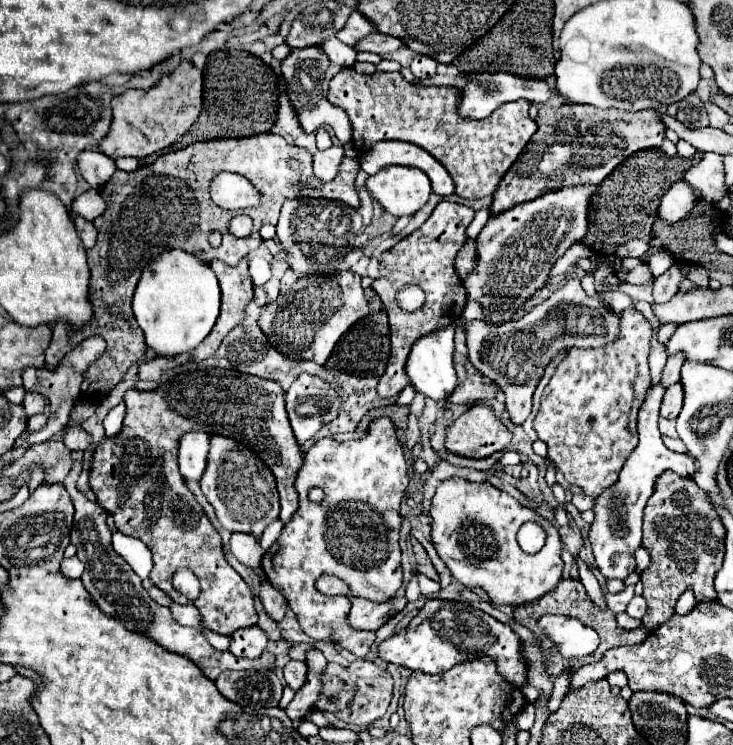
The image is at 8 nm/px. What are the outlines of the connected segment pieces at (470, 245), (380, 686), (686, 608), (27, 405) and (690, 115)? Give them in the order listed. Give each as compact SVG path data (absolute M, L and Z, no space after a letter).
M468 240L466 244L464 244L464 248L458 252L458 256L456 256L456 274L462 278L462 280L466 280L468 278L468 274L474 270L474 266L476 266L476 260L478 258L478 254L476 254L476 240Z
M358 658L350 666L328 664L324 670L324 676L322 676L322 684L324 684L324 694L316 702L316 710L332 712L332 714L336 714L336 718L340 718L348 724L368 728L372 722L376 722L384 716L384 712L390 704L390 698L392 698L394 680L388 670L376 666L370 660Z
M686 590L686 592L680 596L678 604L676 604L676 614L688 614L694 606L696 606L696 598L694 598L692 590Z
M28 392L26 394L26 398L24 398L24 410L26 410L28 418L30 416L36 416L36 414L42 414L44 412L44 406L46 406L44 396L40 396L36 392Z
M690 94L688 98L684 98L678 104L678 114L676 118L686 124L688 128L704 128L708 126L708 116L706 116L706 108L704 102L698 94Z

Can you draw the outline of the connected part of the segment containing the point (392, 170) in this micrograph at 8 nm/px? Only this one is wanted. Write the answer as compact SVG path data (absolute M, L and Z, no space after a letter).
M386 166L366 180L368 194L392 216L416 214L432 194L428 176L412 166Z

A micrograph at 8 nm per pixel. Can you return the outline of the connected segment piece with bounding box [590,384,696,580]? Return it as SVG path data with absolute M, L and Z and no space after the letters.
M660 384L648 390L646 400L638 414L640 442L630 454L630 458L626 460L616 486L610 486L608 490L604 490L604 494L600 494L600 498L596 498L596 506L594 506L596 520L590 528L590 544L592 544L596 564L604 578L624 580L630 572L636 570L634 550L640 546L640 540L642 540L642 514L654 490L654 480L658 478L658 474L672 470L682 476L692 476L696 472L694 458L690 458L688 454L676 454L668 450L662 442L662 434L658 432L658 412L660 412L662 396L664 396L664 388Z

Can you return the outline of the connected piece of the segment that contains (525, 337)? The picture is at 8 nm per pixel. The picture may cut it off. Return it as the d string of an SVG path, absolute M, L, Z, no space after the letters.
M568 280L562 288L558 288L548 300L534 306L530 312L526 312L520 320L508 320L500 324L486 324L486 322L472 322L466 330L468 340L468 360L472 366L482 372L484 376L492 378L500 390L506 394L506 412L510 414L510 420L514 424L522 424L532 410L532 394L548 366L548 362L562 350L568 348L602 348L608 342L614 342L620 334L620 316L626 308L634 308L632 298L620 290L602 292L588 296L580 284L580 280Z

